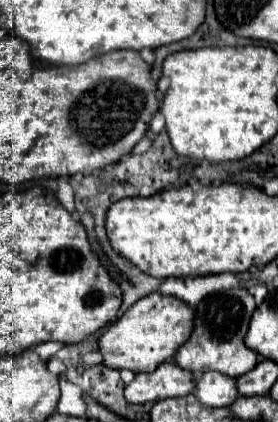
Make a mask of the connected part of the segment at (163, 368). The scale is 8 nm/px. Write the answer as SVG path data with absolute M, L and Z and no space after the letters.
M162 362L150 374L138 374L124 390L124 396L132 404L144 404L152 400L178 398L194 392L196 376L178 368L174 362Z

